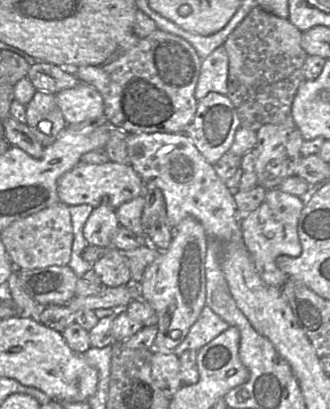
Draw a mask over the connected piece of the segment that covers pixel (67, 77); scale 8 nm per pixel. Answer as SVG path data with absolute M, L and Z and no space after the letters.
M38 61L30 66L27 77L36 90L53 94L73 88L80 82L74 74L62 67Z

